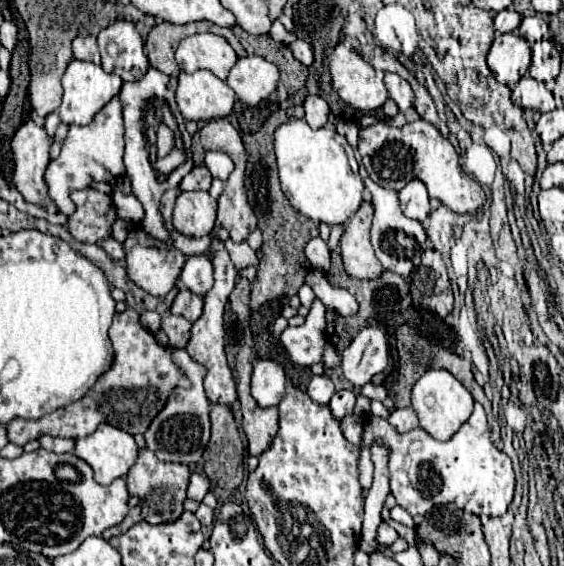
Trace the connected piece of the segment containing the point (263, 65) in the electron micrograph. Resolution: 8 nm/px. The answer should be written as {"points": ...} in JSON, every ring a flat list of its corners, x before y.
{"points":[[246,56,236,62,230,70,226,84,236,92,236,98,248,106,258,106,266,100,278,84,280,70,276,64,260,58,260,56]]}

